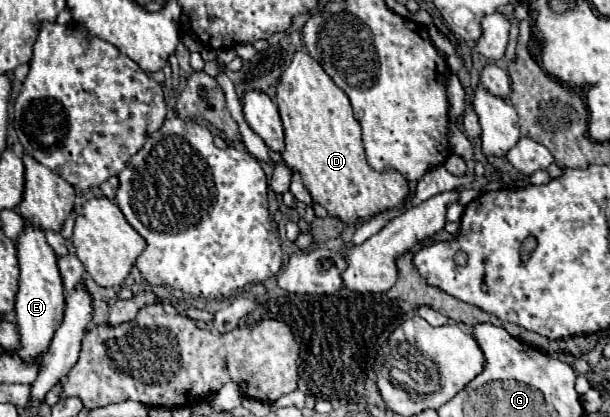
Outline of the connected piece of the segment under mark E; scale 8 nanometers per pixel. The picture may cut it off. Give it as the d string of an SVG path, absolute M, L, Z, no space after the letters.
M24 219L24 229L18 237L18 265L20 265L20 289L16 295L16 325L20 333L20 357L24 361L34 361L42 353L46 353L56 329L60 327L60 321L64 319L64 285L62 277L56 265L56 253L48 245L44 229L36 223L30 223Z

